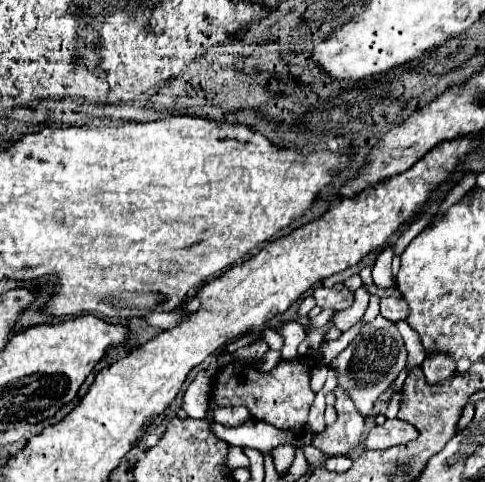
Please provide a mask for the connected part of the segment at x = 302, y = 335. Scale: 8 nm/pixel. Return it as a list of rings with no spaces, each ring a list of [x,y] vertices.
[[[289,321],[277,328],[284,339],[281,356],[284,360],[291,360],[298,356],[298,346],[306,338],[306,328],[297,321]]]

